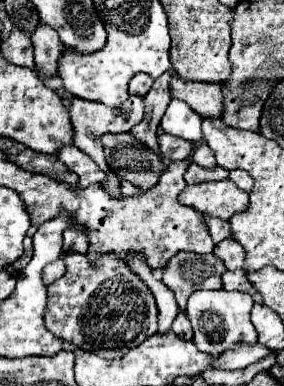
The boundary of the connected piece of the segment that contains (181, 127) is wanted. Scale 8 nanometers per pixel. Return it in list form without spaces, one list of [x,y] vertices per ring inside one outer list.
[[[173,98],[162,117],[160,126],[167,134],[190,138],[190,140],[200,140],[202,138],[200,122],[202,122],[202,118],[194,110],[185,102]]]

